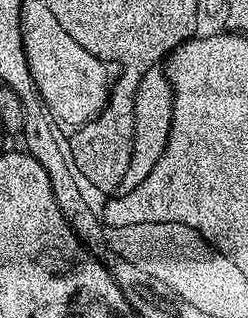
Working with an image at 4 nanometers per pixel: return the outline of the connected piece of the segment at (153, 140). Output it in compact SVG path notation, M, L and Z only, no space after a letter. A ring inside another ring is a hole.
M196 28L196 32L192 32L192 36L180 36L180 40L176 40L176 44L168 44L168 48L164 48L164 52L160 52L160 56L156 56L156 60L152 60L152 64L148 64L148 68L144 68L144 72L140 72L140 81L137 81L138 88L135 90L136 99L136 125L134 132L129 136L128 141L128 162L126 164L156 164L160 165L164 156L168 153L168 145L172 143L172 131L176 122L177 99L180 96L176 93L176 84L172 84L172 72L168 72L168 68L172 68L172 56L176 56L176 52L180 52L180 48L186 48L188 44L195 44L202 38L210 38L208 32L200 32L200 28Z

